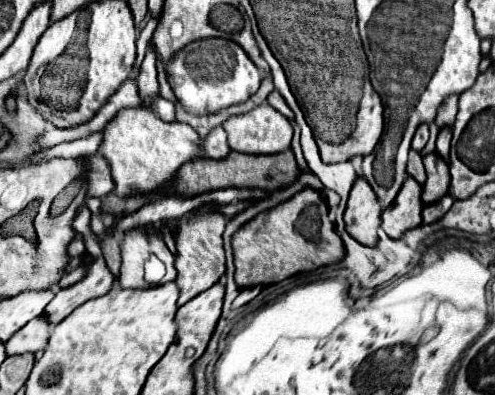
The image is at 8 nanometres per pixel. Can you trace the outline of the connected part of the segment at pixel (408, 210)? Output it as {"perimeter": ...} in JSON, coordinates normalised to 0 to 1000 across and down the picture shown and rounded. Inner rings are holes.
{"perimeter":[[[820,451],[812,481],[796,501],[796,511],[772,537],[772,582],[788,603],[812,603],[824,582],[844,577],[853,567],[853,506],[848,506],[848,466]]]}

